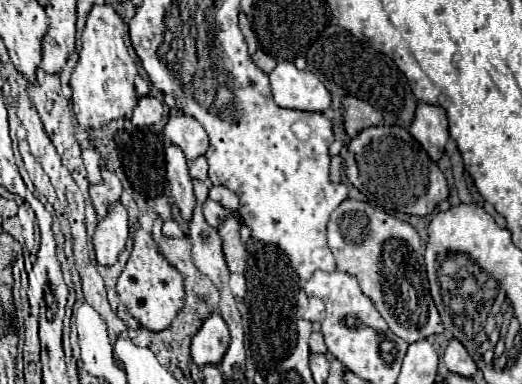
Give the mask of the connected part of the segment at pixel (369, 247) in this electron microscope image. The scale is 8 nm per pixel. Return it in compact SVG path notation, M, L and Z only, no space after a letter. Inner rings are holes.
M345 199L331 213L327 239L337 259L337 271L357 277L361 291L373 301L375 309L397 337L415 343L443 333L437 307L429 293L421 239L407 221L391 217L369 203Z

